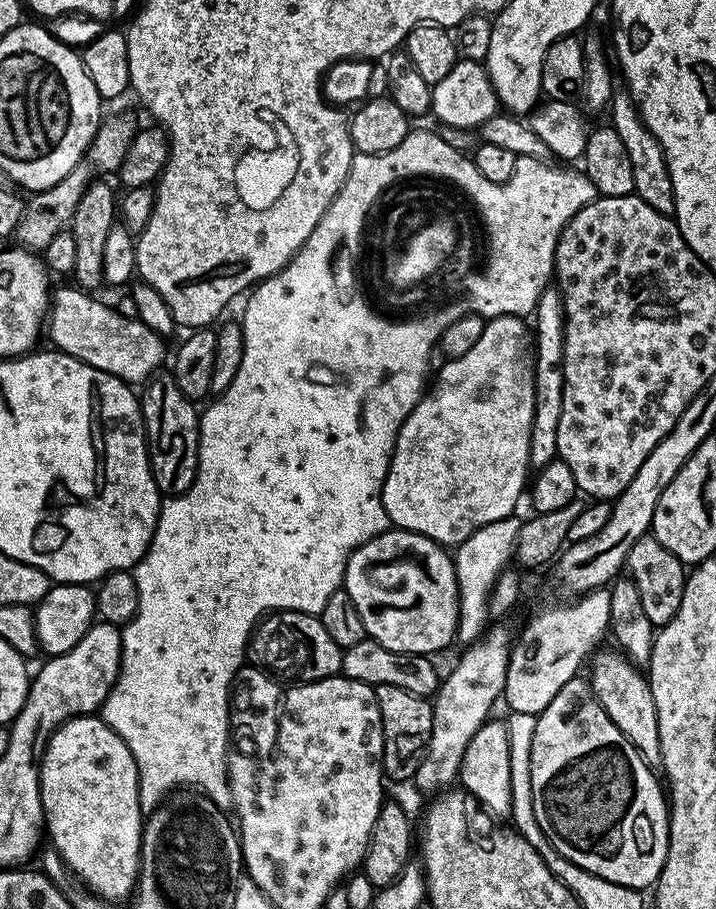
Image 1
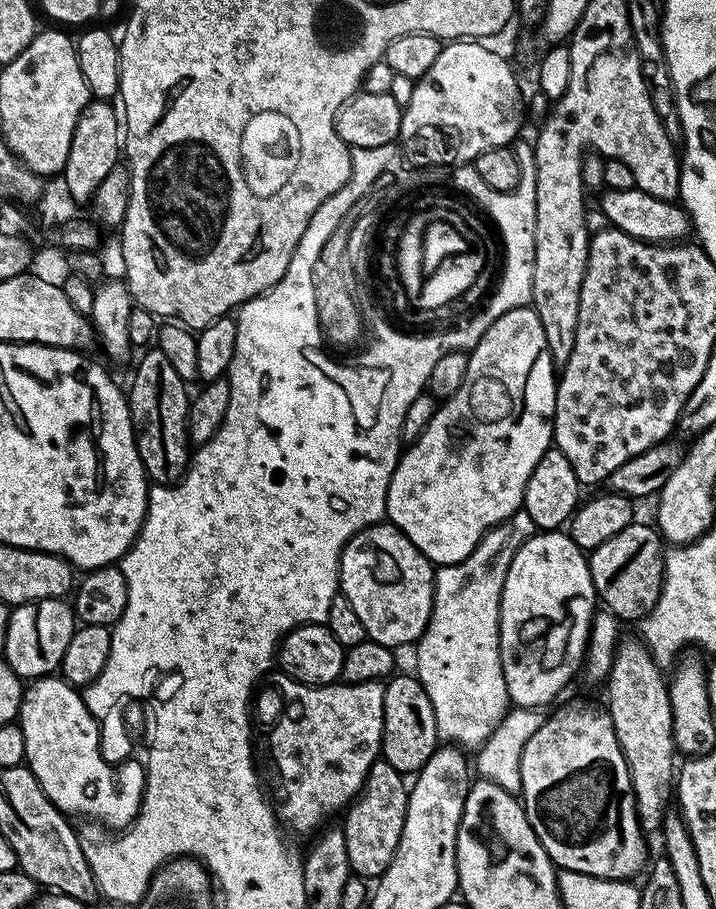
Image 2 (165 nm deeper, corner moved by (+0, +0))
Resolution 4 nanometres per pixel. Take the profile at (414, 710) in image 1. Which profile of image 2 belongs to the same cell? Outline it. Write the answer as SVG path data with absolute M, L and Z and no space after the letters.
M415 675L395 676L384 684L382 758L401 774L415 774L422 766L426 766L426 762L436 753L438 747L434 706Z

